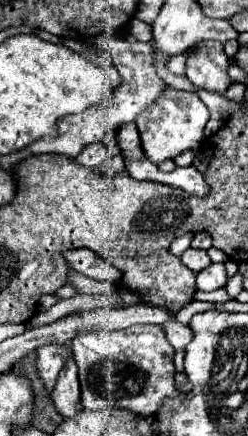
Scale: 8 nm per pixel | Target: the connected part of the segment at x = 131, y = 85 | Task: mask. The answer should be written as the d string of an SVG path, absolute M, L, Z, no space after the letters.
M112 36L109 39L109 43L101 43L99 45L101 49L105 49L119 75L121 75L121 85L113 89L111 93L111 99L103 105L91 105L87 107L81 115L67 115L61 123L59 123L59 135L55 139L39 139L35 143L31 143L27 147L27 153L31 155L41 155L41 153L61 153L61 155L67 155L67 157L77 157L79 151L89 145L89 143L97 143L97 141L103 141L103 137L107 133L117 133L121 125L125 123L133 123L135 117L145 111L155 99L161 97L161 93L167 89L167 83L155 73L155 65L153 65L153 49L151 49L151 43L140 43L132 36L129 38L121 38Z

